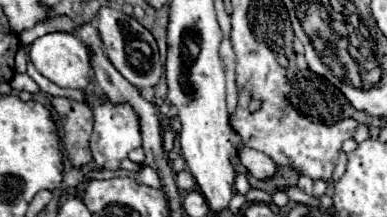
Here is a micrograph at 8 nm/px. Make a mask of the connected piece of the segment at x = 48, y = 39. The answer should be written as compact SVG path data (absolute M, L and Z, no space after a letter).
M55 32L55 34L47 34L43 38L37 38L29 46L29 60L35 64L35 68L45 78L55 82L57 86L87 88L91 82L91 52L89 52L89 46L85 42L77 40L77 36Z

